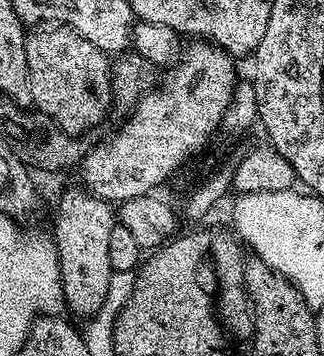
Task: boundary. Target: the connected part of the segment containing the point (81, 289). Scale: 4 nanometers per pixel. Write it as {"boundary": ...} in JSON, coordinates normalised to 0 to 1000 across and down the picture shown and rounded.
{"boundary":[[[213,534],[191,551],[188,604],[170,635],[176,728],[188,736],[188,817],[201,831],[210,879],[241,882],[250,899],[284,893],[340,846],[336,801],[355,784],[340,716],[352,632],[352,581],[312,556],[296,556],[272,534]]]}

